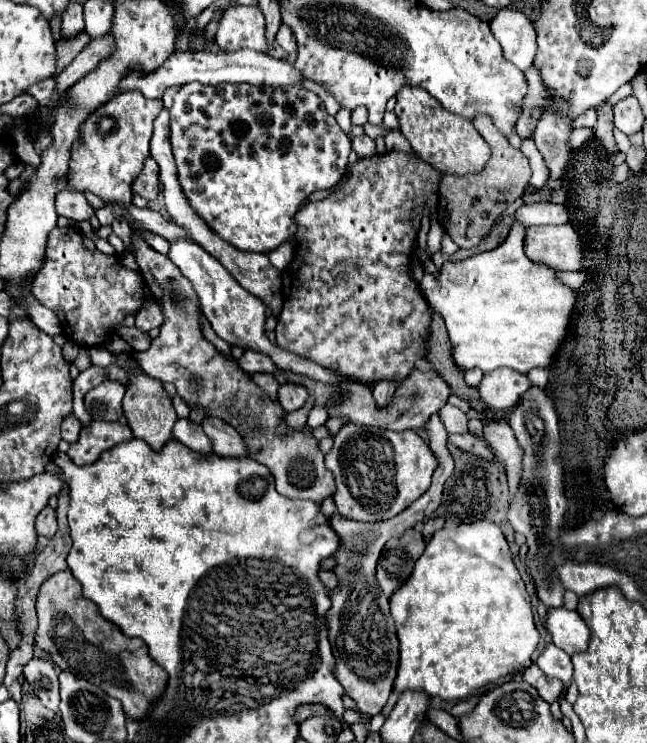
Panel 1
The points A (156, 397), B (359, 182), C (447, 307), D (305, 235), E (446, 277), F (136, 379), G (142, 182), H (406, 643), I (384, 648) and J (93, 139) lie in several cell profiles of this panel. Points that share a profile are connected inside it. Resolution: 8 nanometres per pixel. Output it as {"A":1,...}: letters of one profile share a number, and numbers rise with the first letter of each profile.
{"A":1,"B":2,"C":3,"D":2,"E":3,"F":1,"G":4,"H":5,"I":6,"J":7}

